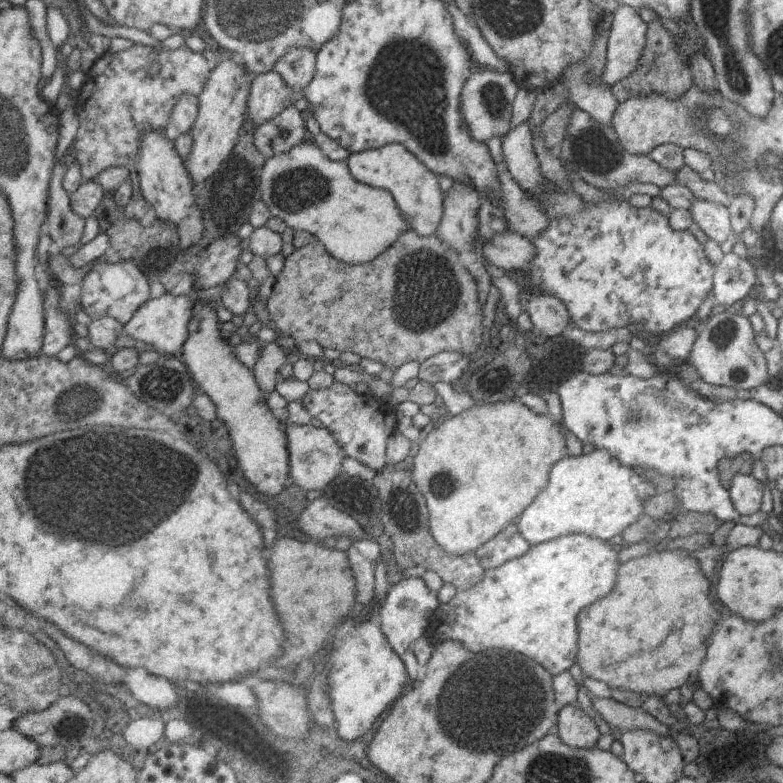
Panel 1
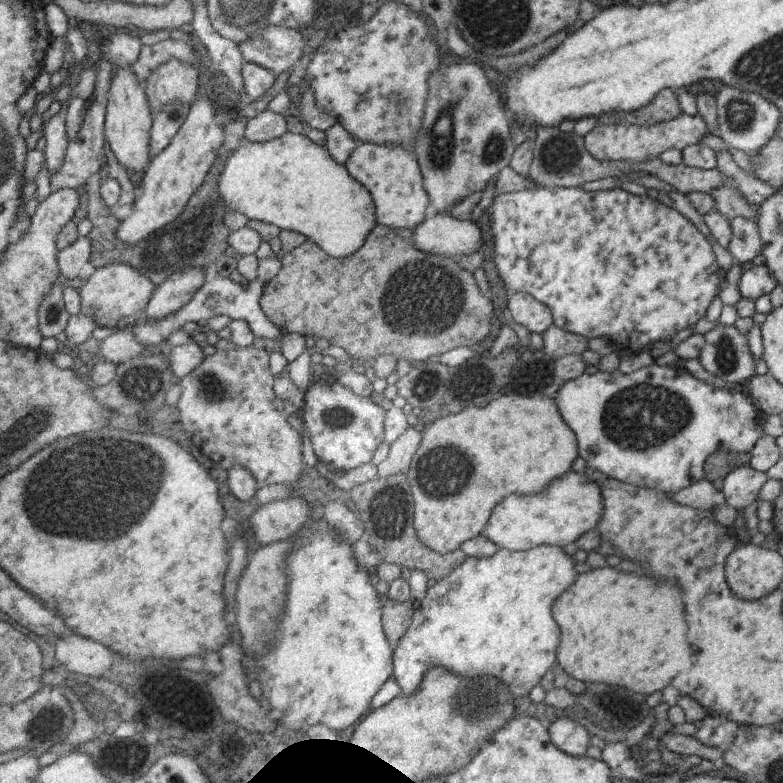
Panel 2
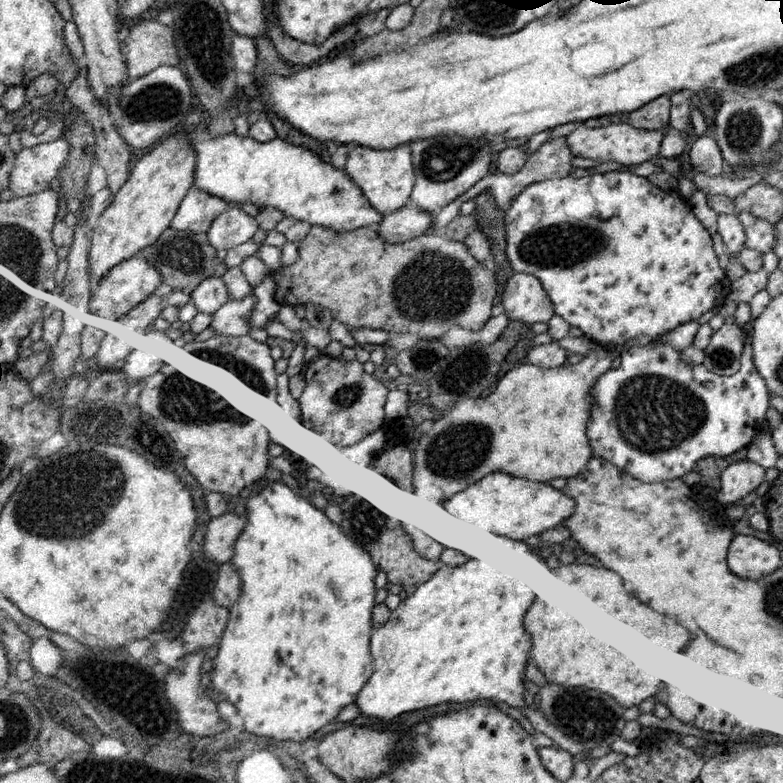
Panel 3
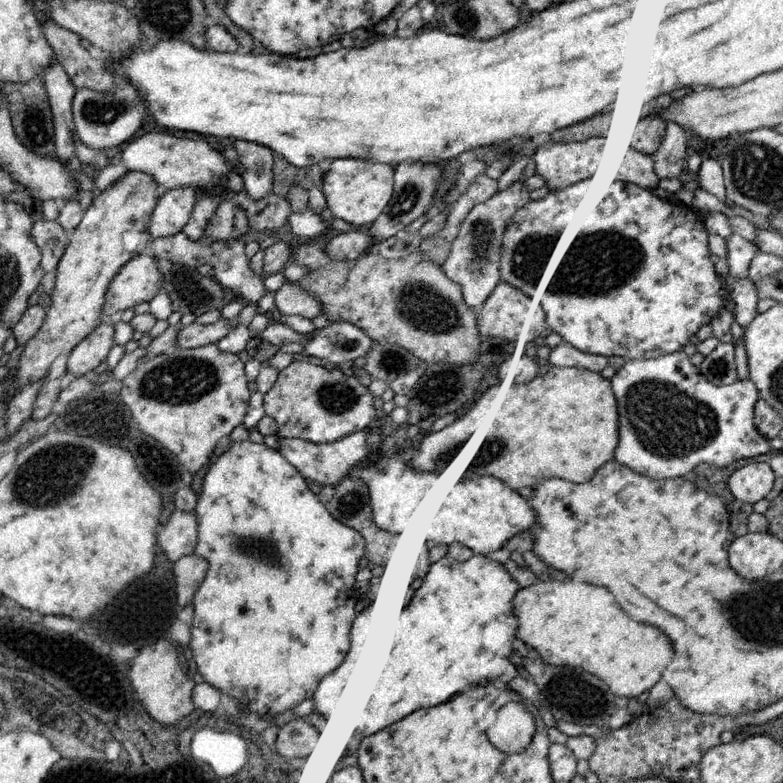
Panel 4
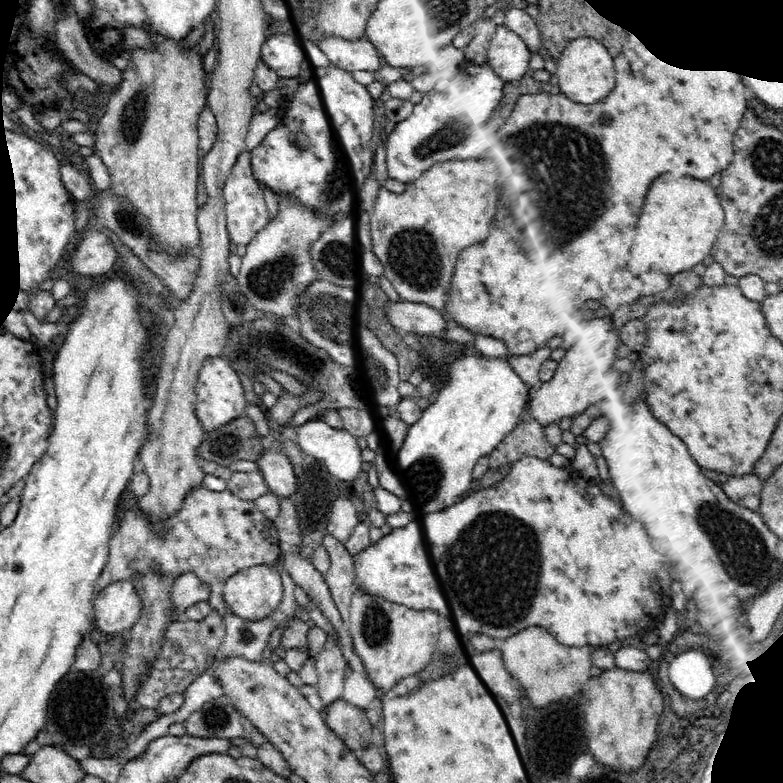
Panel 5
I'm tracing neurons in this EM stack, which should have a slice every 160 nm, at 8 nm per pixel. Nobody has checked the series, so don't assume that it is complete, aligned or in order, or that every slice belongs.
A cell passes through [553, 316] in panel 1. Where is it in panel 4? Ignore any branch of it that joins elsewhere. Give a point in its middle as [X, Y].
[512, 314]

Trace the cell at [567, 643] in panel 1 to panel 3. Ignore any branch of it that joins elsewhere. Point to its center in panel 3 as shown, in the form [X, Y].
[462, 638]

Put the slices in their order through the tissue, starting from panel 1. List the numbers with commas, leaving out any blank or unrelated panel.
1, 2, 3, 4, 5

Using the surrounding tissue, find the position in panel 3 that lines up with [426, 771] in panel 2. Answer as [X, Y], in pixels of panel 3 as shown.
[420, 781]

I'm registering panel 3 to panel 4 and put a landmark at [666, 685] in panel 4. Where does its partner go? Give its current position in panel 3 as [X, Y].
[654, 696]

